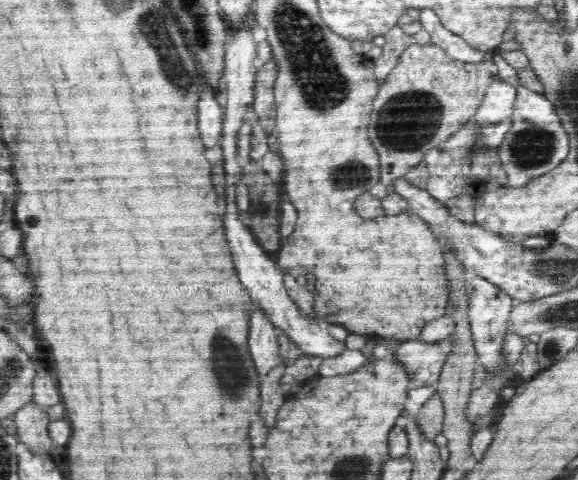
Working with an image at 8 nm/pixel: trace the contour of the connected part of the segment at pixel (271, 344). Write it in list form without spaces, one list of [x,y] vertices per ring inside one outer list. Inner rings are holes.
[[[258,307],[258,312],[250,320],[250,336],[248,336],[248,348],[252,354],[252,360],[256,364],[257,373],[263,377],[276,365],[280,364],[278,328],[274,326],[263,310]]]

